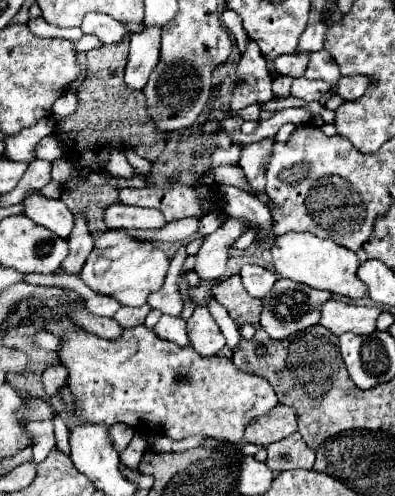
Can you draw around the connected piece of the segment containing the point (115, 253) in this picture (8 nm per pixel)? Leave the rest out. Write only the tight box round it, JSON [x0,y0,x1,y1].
[80,230,170,306]

